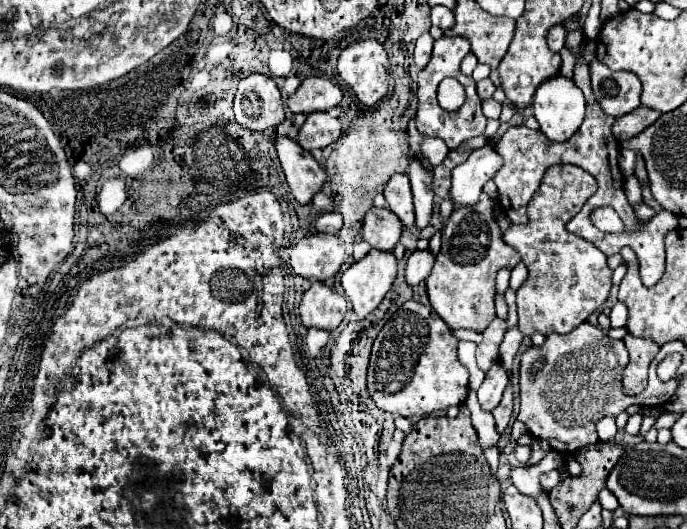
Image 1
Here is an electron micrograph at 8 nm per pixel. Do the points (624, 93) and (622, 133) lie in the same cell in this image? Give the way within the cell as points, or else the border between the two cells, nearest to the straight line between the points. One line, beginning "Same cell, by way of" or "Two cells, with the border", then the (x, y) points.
Two cells, with the border (616, 119), (620, 118), (621, 116), (624, 116), (625, 114), (629, 114), (629, 112), (633, 112), (633, 110), (636, 110), (641, 105)

